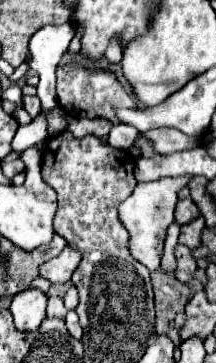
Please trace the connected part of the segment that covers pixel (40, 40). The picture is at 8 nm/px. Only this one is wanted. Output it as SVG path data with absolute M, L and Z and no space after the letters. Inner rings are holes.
M71 16L67 24L47 24L45 28L39 28L29 40L27 66L39 76L37 98L41 100L41 106L57 106L55 68L67 52L73 34L75 20Z

